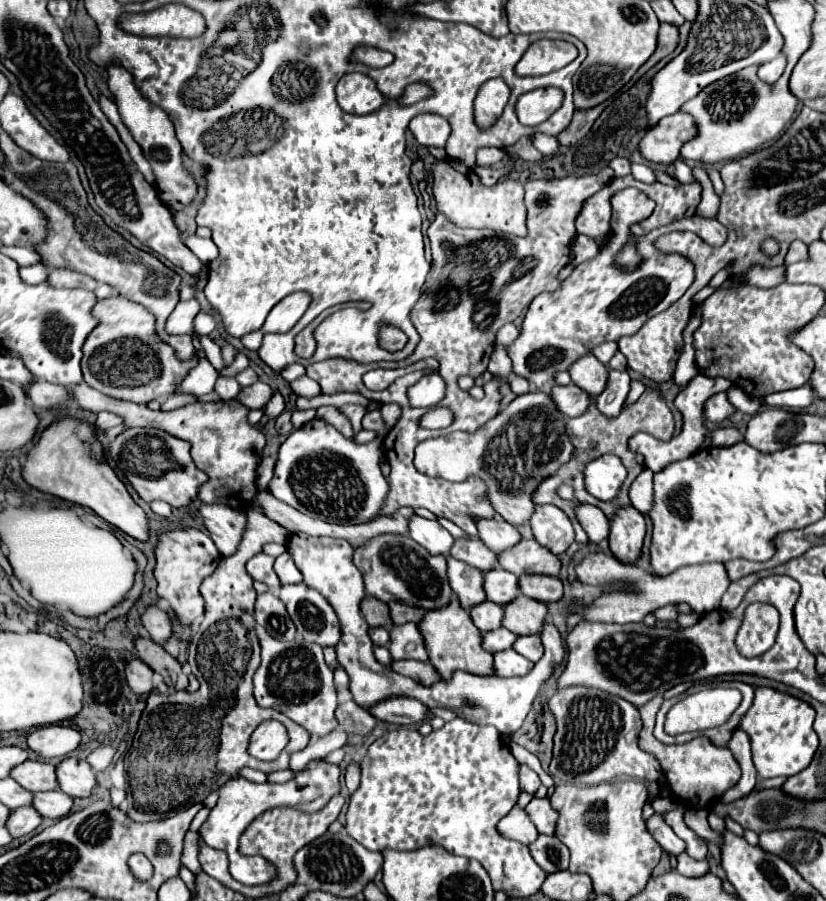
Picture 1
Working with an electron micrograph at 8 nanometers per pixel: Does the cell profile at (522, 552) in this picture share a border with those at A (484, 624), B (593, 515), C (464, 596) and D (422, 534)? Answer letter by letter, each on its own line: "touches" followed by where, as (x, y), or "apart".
A: apart
B: apart
C: apart
D: apart

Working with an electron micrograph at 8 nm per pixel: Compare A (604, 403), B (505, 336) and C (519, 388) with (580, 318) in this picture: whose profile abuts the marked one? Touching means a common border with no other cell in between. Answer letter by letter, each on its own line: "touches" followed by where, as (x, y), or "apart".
A: apart
B: touches (513, 338)
C: touches (525, 379)

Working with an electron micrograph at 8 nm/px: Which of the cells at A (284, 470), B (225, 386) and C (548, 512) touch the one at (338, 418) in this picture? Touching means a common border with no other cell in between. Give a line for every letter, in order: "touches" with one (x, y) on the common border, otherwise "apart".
A: touches (334, 427)
B: apart
C: apart

